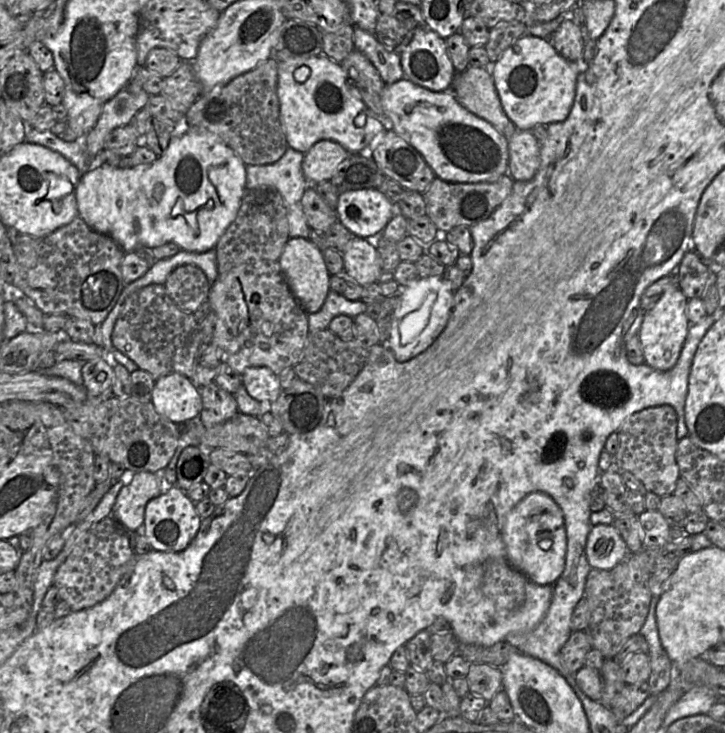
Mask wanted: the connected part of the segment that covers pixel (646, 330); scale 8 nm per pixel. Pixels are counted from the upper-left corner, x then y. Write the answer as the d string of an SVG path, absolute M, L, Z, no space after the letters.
M677 284L668 286L653 308L645 311L643 321L638 332L645 363L659 371L668 371L677 363L683 344L688 334L691 323L687 317L687 301Z

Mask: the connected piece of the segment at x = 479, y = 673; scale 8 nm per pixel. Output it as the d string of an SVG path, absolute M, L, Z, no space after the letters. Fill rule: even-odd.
M471 663L466 675L470 692L482 696L488 703L502 689L502 673L498 667Z

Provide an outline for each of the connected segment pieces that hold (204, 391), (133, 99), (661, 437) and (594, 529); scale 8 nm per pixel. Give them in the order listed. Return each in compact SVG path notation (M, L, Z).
M215 381L201 387L200 393L202 411L198 420L206 428L222 424L239 413L235 395L220 388Z
M131 79L118 94L107 101L96 125L85 136L88 156L94 158L104 149L106 138L114 129L130 124L134 116L144 108L149 97Z
M660 405L641 410L630 416L617 433L619 449L614 456L614 470L632 473L648 492L659 497L674 494L680 473L676 462L677 415L673 407Z
M613 524L592 525L586 543L586 557L591 568L612 569L628 553L625 541Z

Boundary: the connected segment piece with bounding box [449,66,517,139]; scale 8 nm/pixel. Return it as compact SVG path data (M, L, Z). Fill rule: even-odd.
M469 66L456 74L449 91L467 110L492 124L507 139L516 132L502 107L490 68Z

